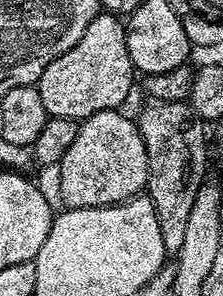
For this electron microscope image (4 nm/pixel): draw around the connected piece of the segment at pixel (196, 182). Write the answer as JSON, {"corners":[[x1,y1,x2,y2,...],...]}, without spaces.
{"corners":[[147,101,137,114,139,132,145,141,147,154,146,198,151,200,161,225,161,241,165,241,168,256,178,256,185,228,193,209,193,197,205,182,207,171,207,131,204,120,191,108,190,102]]}

